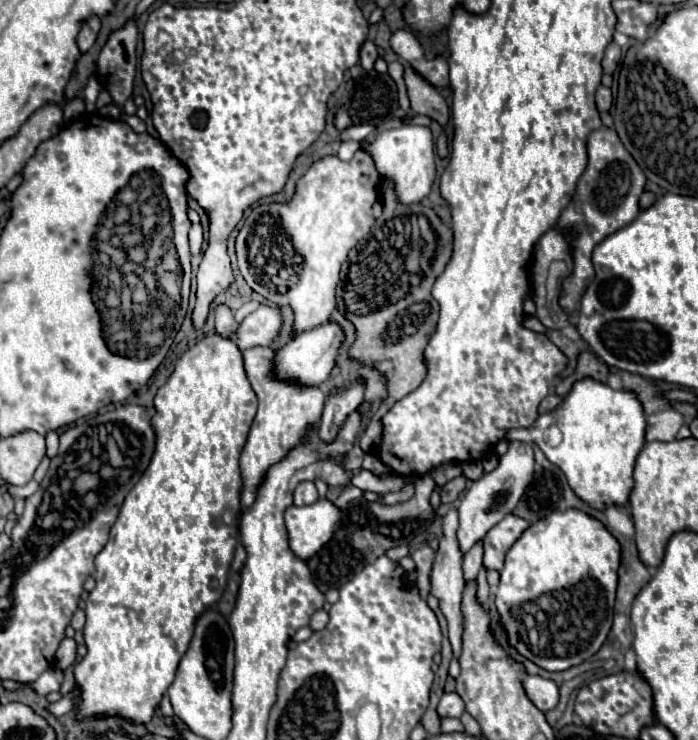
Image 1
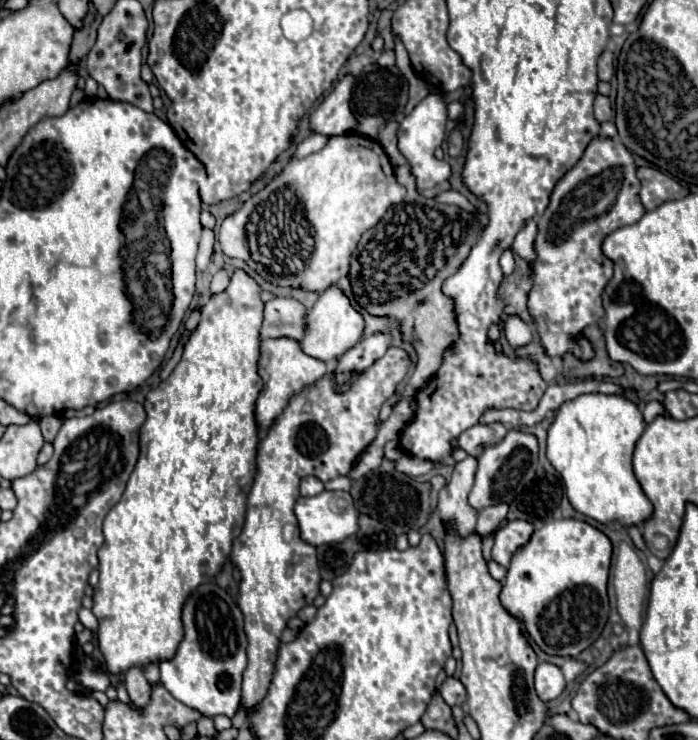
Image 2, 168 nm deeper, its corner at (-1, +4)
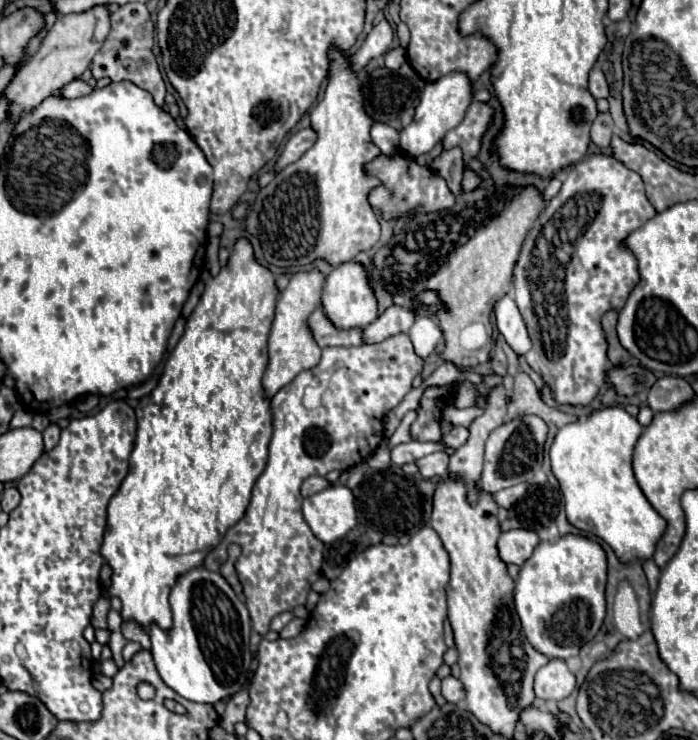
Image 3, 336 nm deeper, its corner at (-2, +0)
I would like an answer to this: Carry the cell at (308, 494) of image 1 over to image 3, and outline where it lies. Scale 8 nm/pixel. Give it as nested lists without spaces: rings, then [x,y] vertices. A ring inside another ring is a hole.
[[[307,477],[301,485],[301,495],[311,497],[311,495],[315,495],[327,487],[329,487],[329,481],[325,477]]]

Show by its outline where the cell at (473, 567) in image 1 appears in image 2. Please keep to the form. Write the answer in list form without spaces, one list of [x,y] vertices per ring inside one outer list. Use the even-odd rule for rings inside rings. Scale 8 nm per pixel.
[[[496,503],[496,505],[490,505],[490,507],[482,509],[482,511],[478,513],[476,533],[482,535],[482,537],[490,535],[490,533],[496,529],[496,525],[498,525],[502,519],[506,519],[506,511],[508,511],[508,505],[506,505],[506,503]]]

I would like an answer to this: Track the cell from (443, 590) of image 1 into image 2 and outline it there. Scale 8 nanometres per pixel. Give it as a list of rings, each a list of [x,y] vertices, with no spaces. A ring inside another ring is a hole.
[[[472,455],[456,463],[452,471],[452,479],[444,485],[438,497],[440,519],[444,523],[450,523],[452,529],[462,537],[470,535],[476,527],[478,511],[468,503],[468,493],[474,483],[476,467],[478,467],[478,459]]]

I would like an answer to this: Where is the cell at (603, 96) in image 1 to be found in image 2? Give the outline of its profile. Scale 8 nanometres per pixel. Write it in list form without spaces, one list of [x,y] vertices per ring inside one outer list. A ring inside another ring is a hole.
[[[598,95],[596,101],[594,101],[594,117],[598,123],[604,123],[604,121],[612,121],[612,107],[610,107],[610,99],[604,97],[604,95]]]

